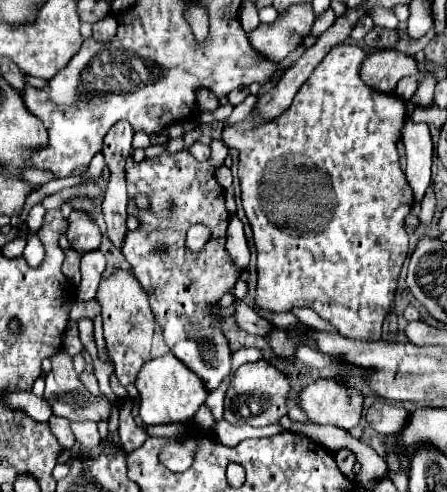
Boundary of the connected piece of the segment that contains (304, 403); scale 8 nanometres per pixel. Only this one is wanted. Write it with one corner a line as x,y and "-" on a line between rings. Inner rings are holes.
320,379
298,393
298,407
310,423
352,429
362,421
362,393
334,379

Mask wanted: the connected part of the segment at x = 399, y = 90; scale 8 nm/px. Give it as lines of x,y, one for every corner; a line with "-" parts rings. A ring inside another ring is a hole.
402,77
402,79
398,81
394,93
396,93
398,97
402,97
404,101
408,101
408,99
414,95
414,91
416,91
416,79
414,79
414,77

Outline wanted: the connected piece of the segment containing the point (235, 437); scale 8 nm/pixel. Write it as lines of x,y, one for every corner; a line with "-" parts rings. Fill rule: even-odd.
226,420
216,423
216,436
219,437
222,445
228,445
228,447
236,447
240,441
250,439
250,437
272,437
272,435
276,435
280,431
284,431
284,429
278,427
278,423
266,425
266,427
250,427
250,425
234,427

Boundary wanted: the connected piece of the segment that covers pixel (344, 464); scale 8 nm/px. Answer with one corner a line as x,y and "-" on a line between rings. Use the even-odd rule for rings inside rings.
342,449
342,451
338,451
338,453
336,453
336,463
338,463
340,471
342,471
344,475
348,475
348,473
352,471
354,463
356,463
356,457
354,457
350,451

